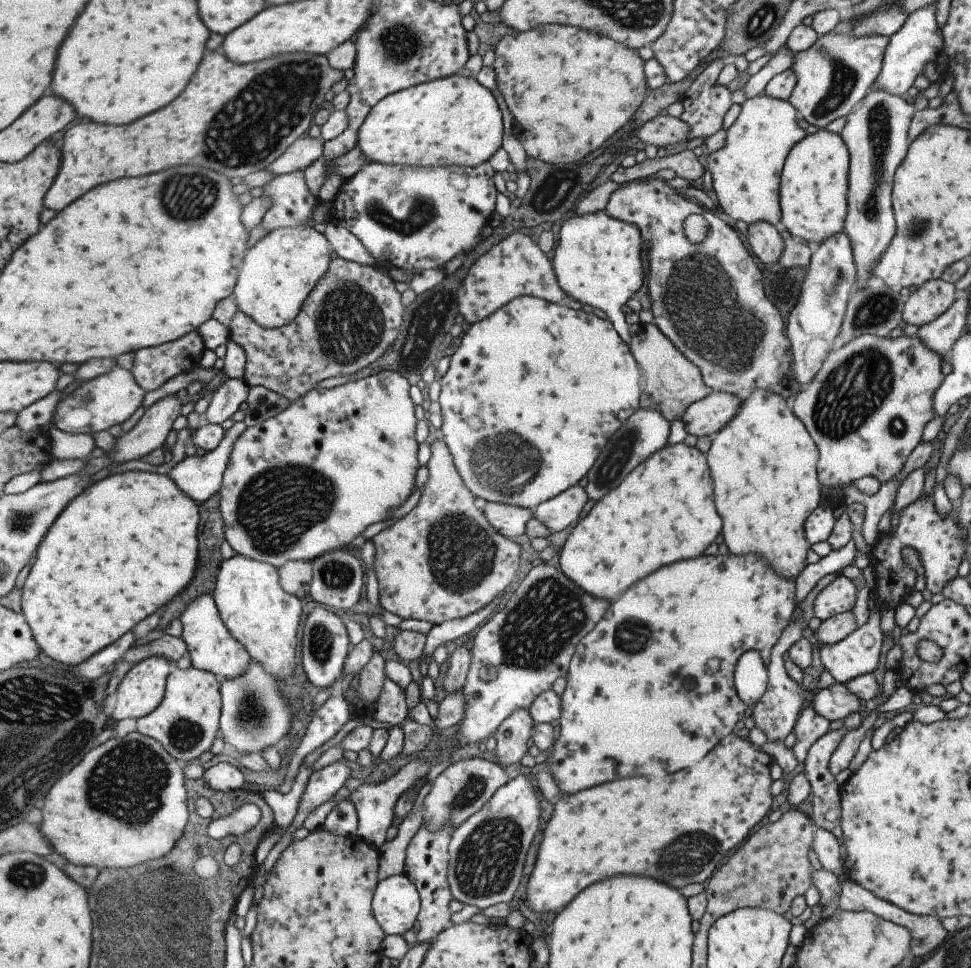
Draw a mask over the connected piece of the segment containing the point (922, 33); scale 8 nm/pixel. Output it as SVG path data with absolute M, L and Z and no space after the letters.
M935 1L921 10L915 10L913 14L908 14L901 28L889 37L889 42L885 47L881 68L875 82L870 88L883 90L891 96L904 95L909 87L913 85L913 80L923 72L925 64L929 61L940 62L941 32L935 22Z

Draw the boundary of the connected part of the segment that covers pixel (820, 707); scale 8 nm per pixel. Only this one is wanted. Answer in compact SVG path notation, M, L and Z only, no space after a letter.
M844 683L819 690L811 700L811 708L828 721L844 720L851 712L861 712L859 698L851 694Z

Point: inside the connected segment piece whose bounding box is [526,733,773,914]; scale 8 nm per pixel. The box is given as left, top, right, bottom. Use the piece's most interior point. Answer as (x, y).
(677, 829)

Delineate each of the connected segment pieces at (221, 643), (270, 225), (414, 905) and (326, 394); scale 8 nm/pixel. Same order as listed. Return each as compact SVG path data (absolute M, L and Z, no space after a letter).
M210 594L197 596L187 604L187 608L179 616L181 622L181 640L185 642L187 654L190 656L190 664L193 668L211 672L218 680L231 680L245 672L249 666L250 656L227 628L223 626L217 607Z
M303 172L275 175L263 187L263 196L271 200L258 224L267 232L276 228L305 225L311 220L311 208L319 197L313 196L303 180Z
M401 873L378 881L370 905L383 934L401 936L413 927L420 900L413 884Z
M391 369L350 380L342 385L329 389L313 388L301 398L291 401L287 408L269 417L267 420L250 427L245 427L241 436L237 436L235 444L231 446L229 460L222 472L222 479L218 490L219 514L223 520L223 534L227 544L237 555L267 563L273 568L283 566L287 561L312 561L315 556L321 556L327 550L337 550L353 542L359 534L371 526L389 518L393 512L401 507L413 492L414 478L419 463L417 461L417 442L415 440L415 416L413 415L413 402L409 397L409 384L404 376Z

